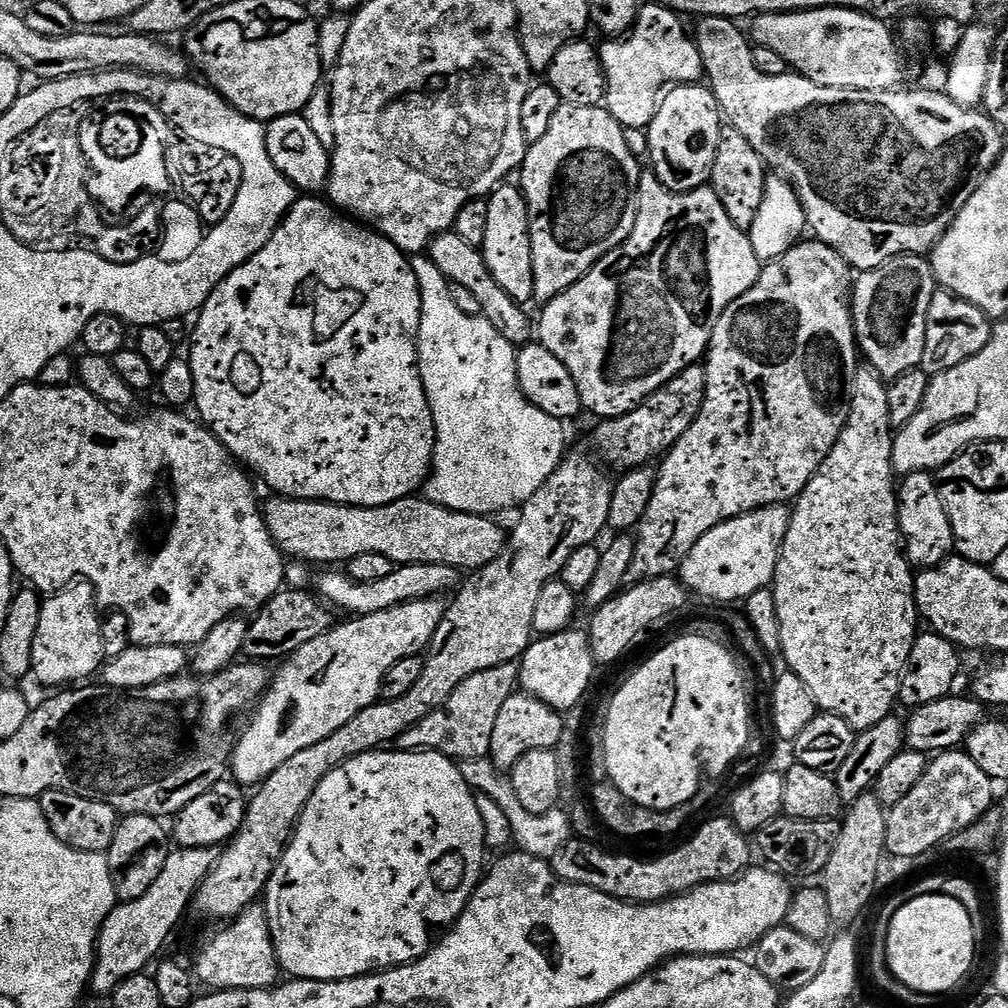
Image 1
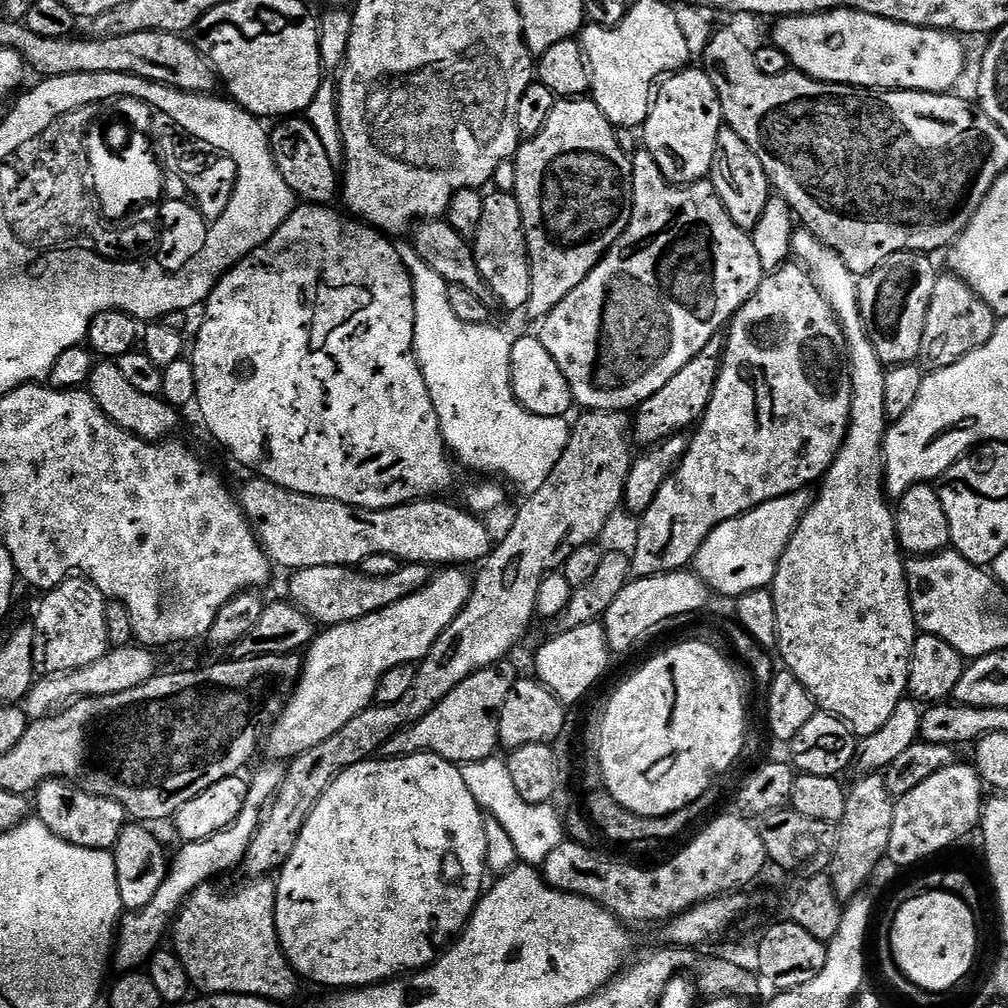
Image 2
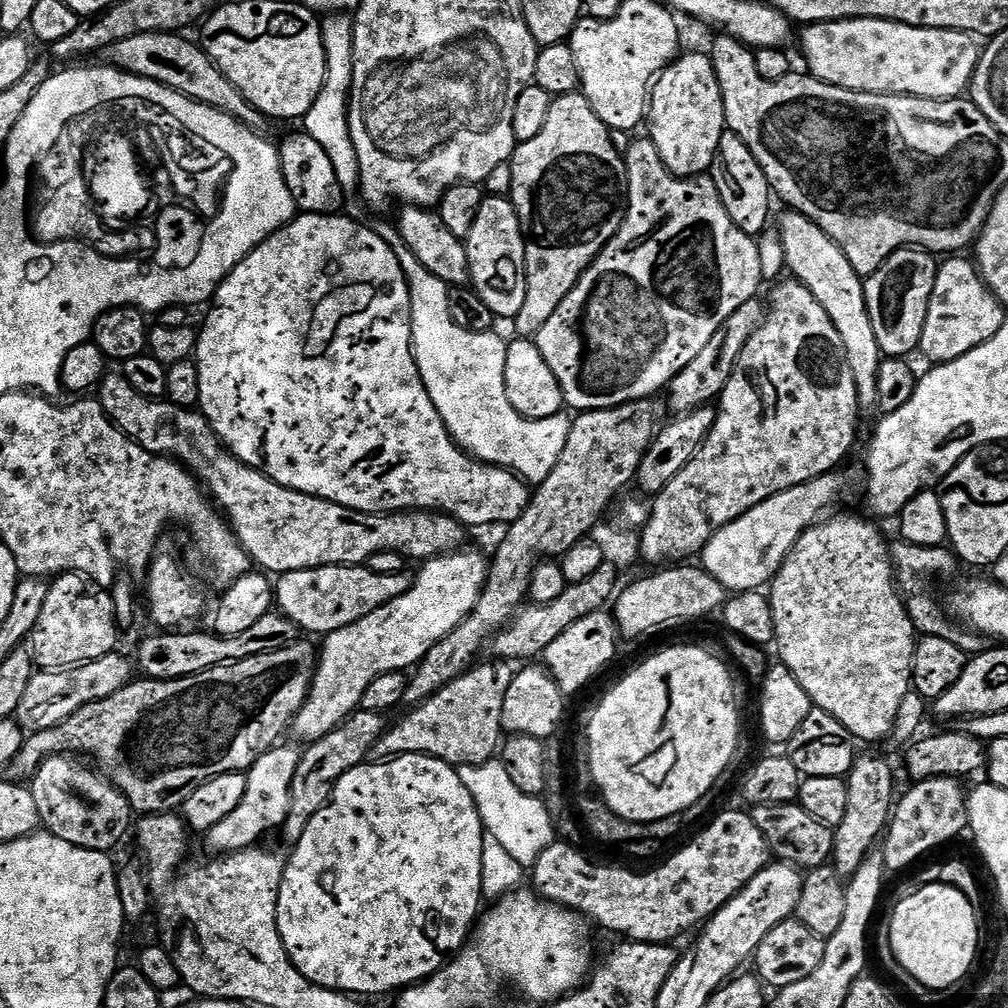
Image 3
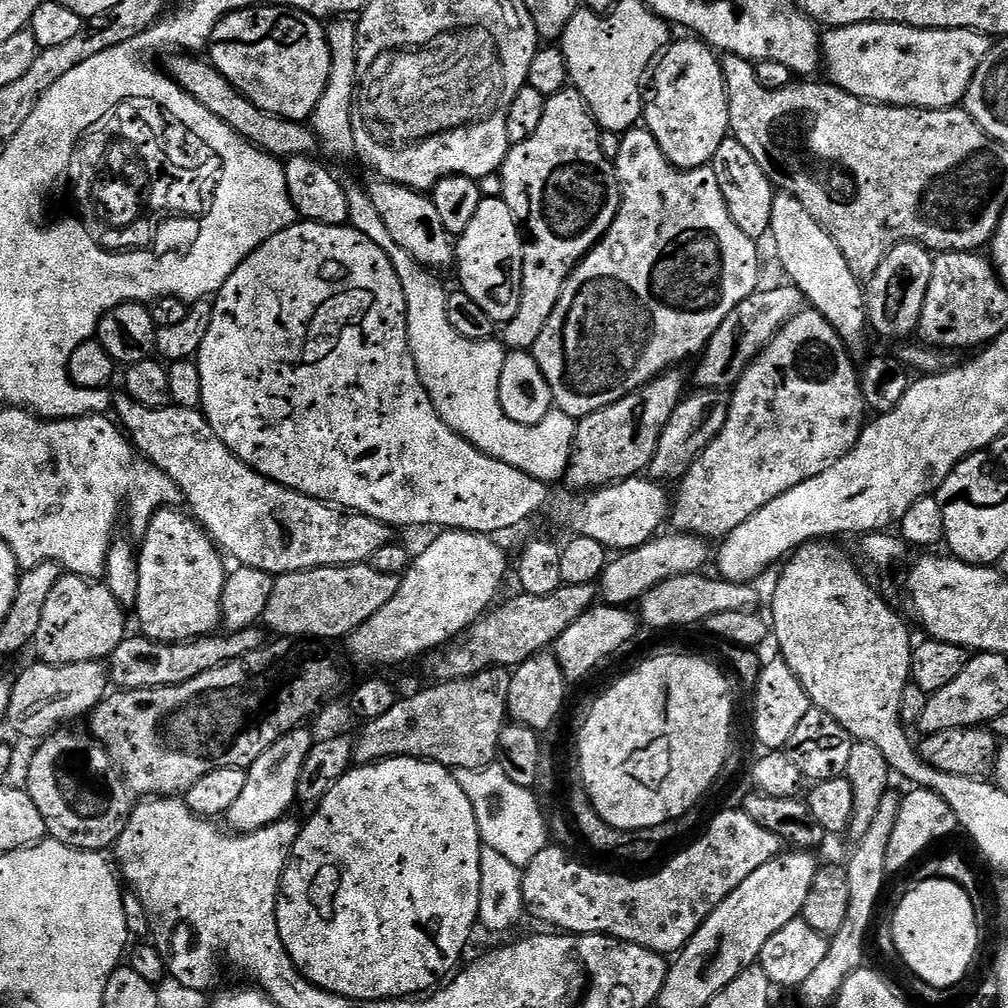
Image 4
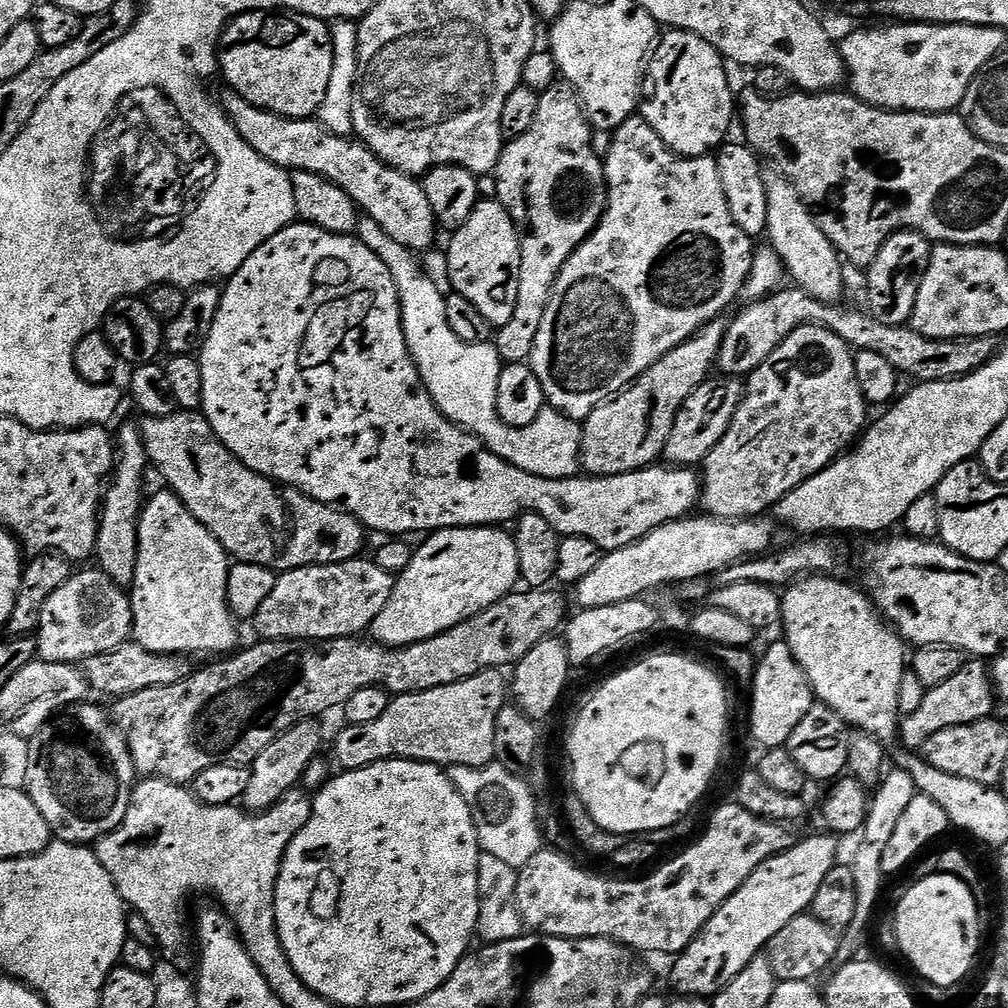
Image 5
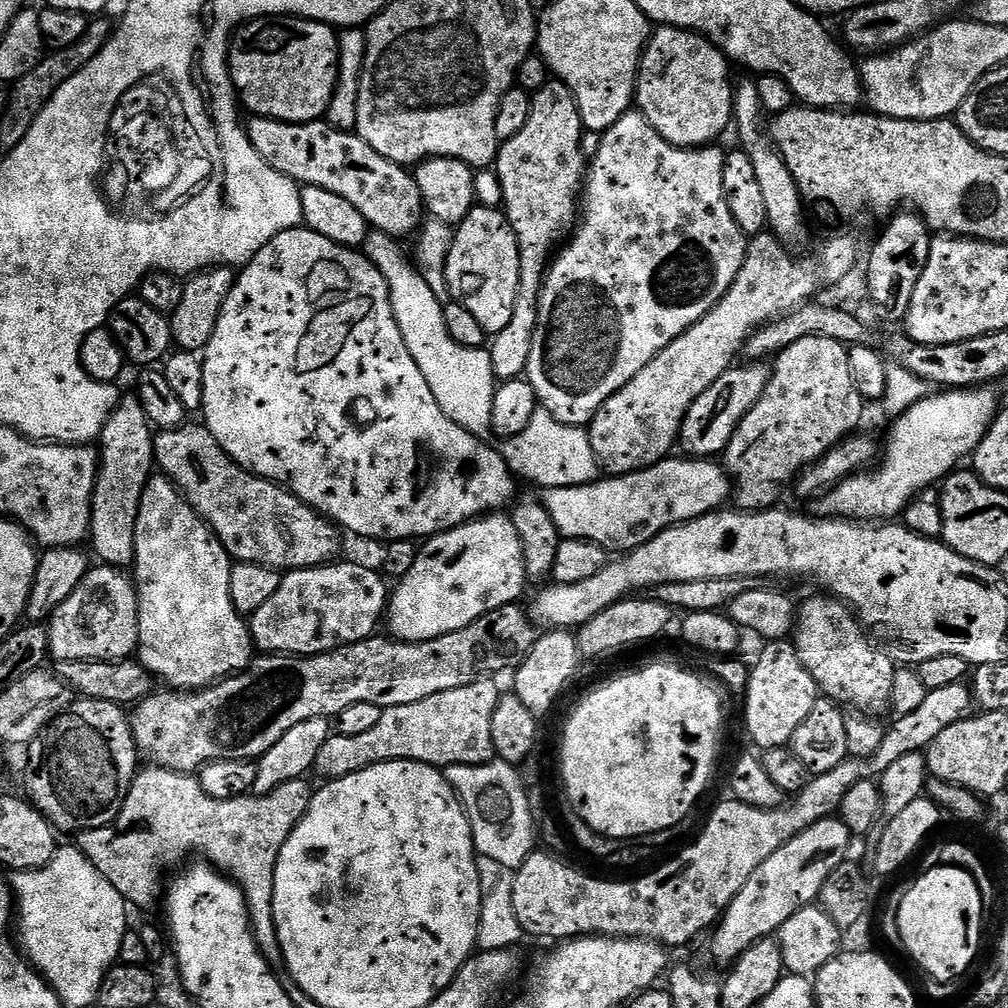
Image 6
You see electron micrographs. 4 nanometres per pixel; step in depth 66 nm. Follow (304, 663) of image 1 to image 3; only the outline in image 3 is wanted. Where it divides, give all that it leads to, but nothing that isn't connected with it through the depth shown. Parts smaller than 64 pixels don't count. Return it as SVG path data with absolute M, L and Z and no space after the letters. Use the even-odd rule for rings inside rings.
M468 551L450 552L423 561L419 565L420 573L418 571L415 573L412 588L406 590L406 594L374 610L374 614L366 614L366 618L342 630L327 633L323 637L324 645L322 643L319 645L316 672L312 675L312 689L308 691L307 702L292 721L291 731L293 733L297 732L304 742L311 742L330 734L360 708L362 694L366 694L366 686L370 686L374 678L387 672L415 669L431 648L438 642L442 642L446 634L450 634L472 613L488 577L489 561L486 556L484 560L480 552Z

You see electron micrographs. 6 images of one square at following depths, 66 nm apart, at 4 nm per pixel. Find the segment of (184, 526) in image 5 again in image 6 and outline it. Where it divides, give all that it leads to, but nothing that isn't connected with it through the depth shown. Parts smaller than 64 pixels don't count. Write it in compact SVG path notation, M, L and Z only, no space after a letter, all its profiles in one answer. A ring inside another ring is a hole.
M154 474L146 482L146 490L142 494L142 502L138 506L138 522L134 530L134 550L136 558L134 561L134 583L136 585L136 597L138 598L138 630L140 631L140 647L138 659L147 672L153 677L165 680L167 687L172 690L199 690L215 684L216 681L224 679L225 676L234 676L248 667L254 659L254 641L249 621L245 619L234 606L230 598L230 574L234 563L231 556L224 549L224 543L212 532L210 527L196 511L190 506L190 502L184 497L183 492L163 474Z

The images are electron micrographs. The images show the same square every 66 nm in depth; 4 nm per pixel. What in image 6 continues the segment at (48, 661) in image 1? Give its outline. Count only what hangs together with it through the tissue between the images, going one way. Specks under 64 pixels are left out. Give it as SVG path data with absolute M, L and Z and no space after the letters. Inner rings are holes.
M89 567L86 578L78 582L78 590L58 606L46 627L53 661L129 659L140 647L138 598L133 577L118 568Z

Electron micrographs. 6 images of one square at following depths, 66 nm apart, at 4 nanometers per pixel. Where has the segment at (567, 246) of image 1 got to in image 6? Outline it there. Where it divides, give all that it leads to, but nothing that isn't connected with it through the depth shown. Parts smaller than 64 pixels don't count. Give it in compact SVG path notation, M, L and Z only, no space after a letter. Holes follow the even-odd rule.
M552 78L536 92L531 93L531 97L530 118L527 119L526 126L522 126L522 130L514 134L514 138L505 140L499 145L494 161L494 171L500 180L504 195L502 211L514 230L520 251L520 281L514 302L514 314L510 314L510 322L506 322L506 326L502 326L502 330L498 330L491 337L486 348L490 354L492 375L500 382L519 380L528 371L530 346L534 346L534 330L538 322L538 302L542 277L546 272L546 261L553 249L577 227L578 193L586 175L586 152L584 156L584 148L580 145L580 132L585 131L585 126L580 120L572 91L561 80Z

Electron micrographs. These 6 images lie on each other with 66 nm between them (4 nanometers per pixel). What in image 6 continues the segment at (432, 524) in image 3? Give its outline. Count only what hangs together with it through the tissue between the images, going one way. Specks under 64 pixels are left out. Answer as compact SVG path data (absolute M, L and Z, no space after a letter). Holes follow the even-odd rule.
M185 422L179 428L155 433L155 467L183 492L190 506L224 543L233 561L265 564L277 570L319 568L335 561L342 532L326 516L303 504L287 488L247 472L218 446L203 423Z

